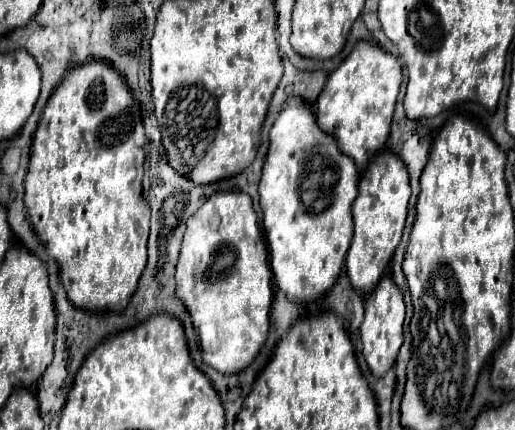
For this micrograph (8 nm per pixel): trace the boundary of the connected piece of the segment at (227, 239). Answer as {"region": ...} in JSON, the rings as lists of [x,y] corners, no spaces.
{"region":[[[213,193],[203,207],[187,221],[181,255],[177,261],[177,297],[187,307],[203,361],[219,373],[235,375],[245,371],[261,351],[269,333],[269,313],[273,303],[269,251],[263,231],[259,229],[251,197],[247,193]]]}

